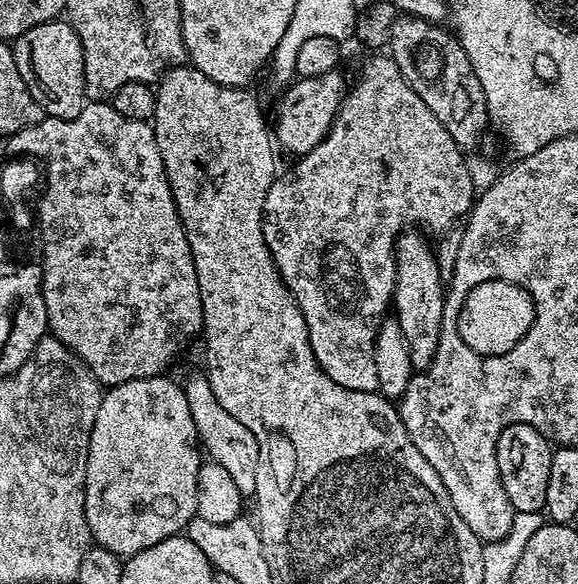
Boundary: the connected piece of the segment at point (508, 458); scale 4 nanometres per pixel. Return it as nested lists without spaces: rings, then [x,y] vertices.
[[[512,424],[500,432],[500,440],[496,444],[496,464],[500,467],[500,480],[504,484],[504,492],[508,492],[508,500],[515,514],[532,512],[542,514],[548,500],[548,475],[552,469],[552,456],[555,447],[534,426],[528,424]]]

